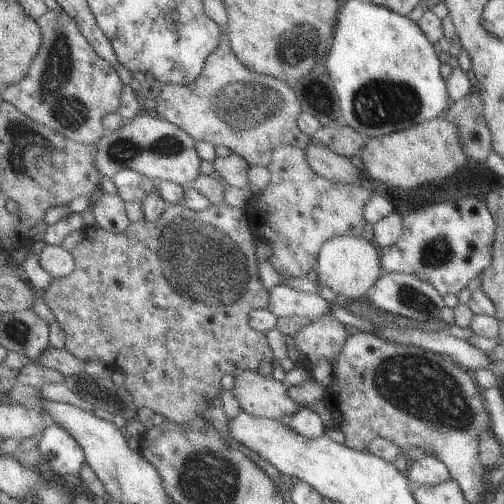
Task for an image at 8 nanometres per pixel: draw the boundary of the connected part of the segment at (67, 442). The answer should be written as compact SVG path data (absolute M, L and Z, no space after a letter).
M47 423L37 449L52 472L68 478L78 478L85 464L83 448L56 424Z

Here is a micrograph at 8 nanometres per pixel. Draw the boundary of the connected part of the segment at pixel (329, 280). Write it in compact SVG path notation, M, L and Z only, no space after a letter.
M350 235L333 236L322 245L315 271L321 286L331 289L344 301L359 299L368 294L382 275L376 248L362 236Z

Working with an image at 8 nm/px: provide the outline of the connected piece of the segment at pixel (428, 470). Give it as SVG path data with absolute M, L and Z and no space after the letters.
M430 454L422 455L409 463L405 475L416 486L436 486L451 478L447 466L438 457Z

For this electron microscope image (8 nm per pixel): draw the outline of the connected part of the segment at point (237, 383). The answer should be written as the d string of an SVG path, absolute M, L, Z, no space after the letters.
M244 369L235 378L231 391L248 414L281 419L285 414L293 415L302 406L291 400L287 387L272 375L263 376L258 371Z

